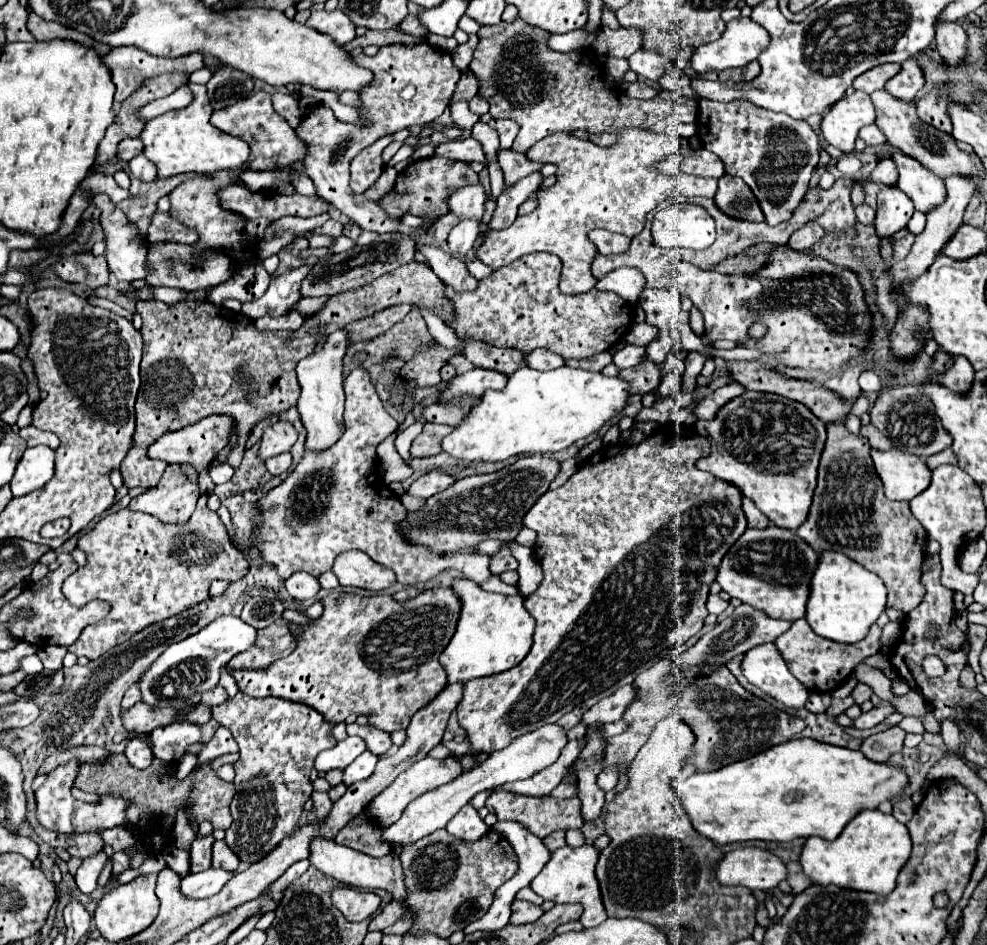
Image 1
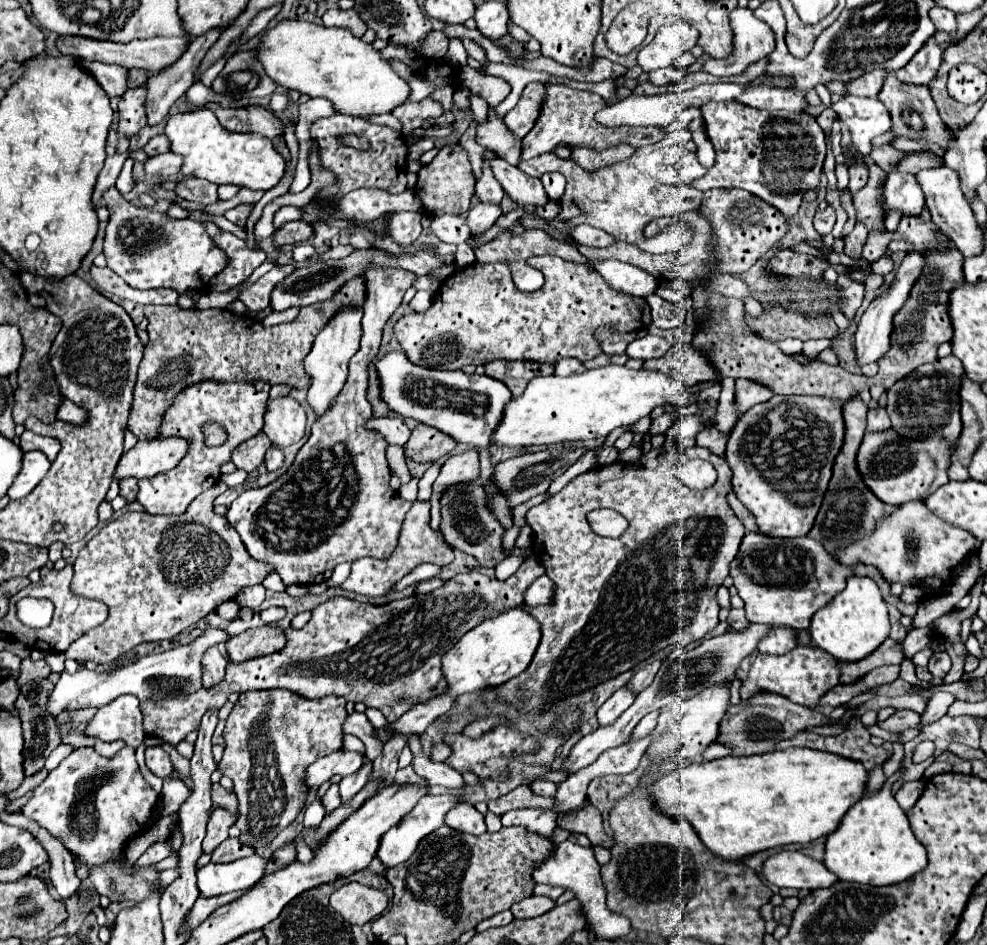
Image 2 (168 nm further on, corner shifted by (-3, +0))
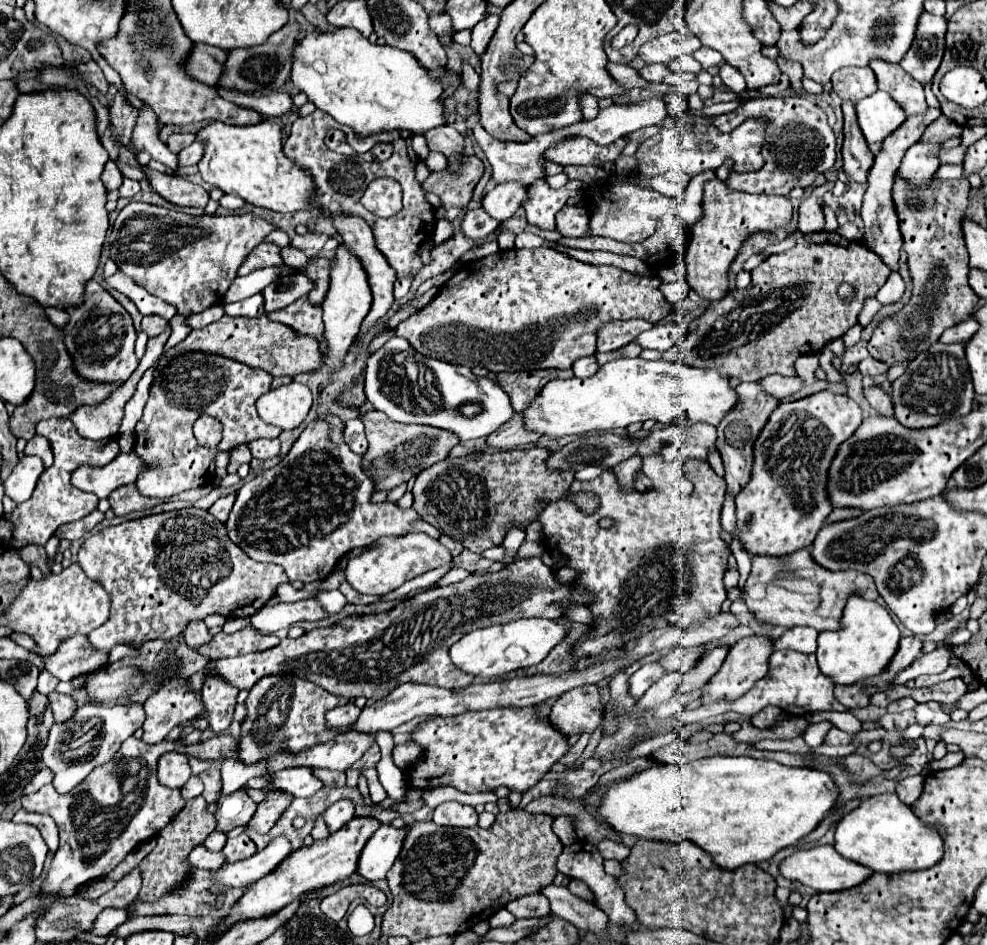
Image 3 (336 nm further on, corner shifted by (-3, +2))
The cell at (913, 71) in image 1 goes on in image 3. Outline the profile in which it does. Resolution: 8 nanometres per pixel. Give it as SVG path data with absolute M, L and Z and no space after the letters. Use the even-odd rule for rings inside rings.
M923 12L917 24L917 38L901 60L901 68L921 84L933 80L945 50L947 20Z

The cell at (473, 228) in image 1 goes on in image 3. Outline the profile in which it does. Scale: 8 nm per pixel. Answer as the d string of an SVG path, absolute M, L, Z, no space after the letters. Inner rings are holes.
M503 182L503 184L497 184L491 192L485 194L483 208L497 222L505 222L521 208L521 202L525 202L527 196L529 196L527 184Z

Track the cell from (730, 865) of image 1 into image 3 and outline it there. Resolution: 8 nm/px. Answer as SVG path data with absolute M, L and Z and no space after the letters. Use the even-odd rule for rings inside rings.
M815 846L811 850L799 850L793 856L783 860L781 872L785 878L811 886L819 892L841 892L841 890L859 886L859 882L865 882L865 878L873 874L871 870L867 870L867 866L861 866L857 862L843 858L833 846Z

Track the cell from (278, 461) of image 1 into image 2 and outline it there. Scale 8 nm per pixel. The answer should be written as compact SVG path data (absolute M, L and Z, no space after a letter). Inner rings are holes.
M269 448L267 454L265 454L265 466L267 466L269 472L279 470L283 466L283 460L285 460L285 456L283 456L283 452L279 448Z

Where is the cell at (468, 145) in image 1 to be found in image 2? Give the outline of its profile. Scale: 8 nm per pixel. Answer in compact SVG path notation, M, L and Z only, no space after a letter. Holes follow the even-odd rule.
M493 158L487 164L493 168L493 176L497 176L503 190L513 198L513 202L517 202L519 206L525 206L525 204L543 206L543 204L547 204L549 198L541 186L539 178L527 176L525 172L507 164L501 158Z

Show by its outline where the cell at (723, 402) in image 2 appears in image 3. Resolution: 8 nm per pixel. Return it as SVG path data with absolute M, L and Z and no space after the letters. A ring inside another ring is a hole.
M743 382L737 386L739 392L739 406L731 414L727 414L719 426L717 426L717 450L723 458L725 464L725 482L727 482L727 492L735 496L737 492L743 490L743 486L751 478L751 468L753 468L753 442L757 440L757 434L761 434L761 426L769 420L769 414L779 406L779 398L767 394L761 384L757 382Z

